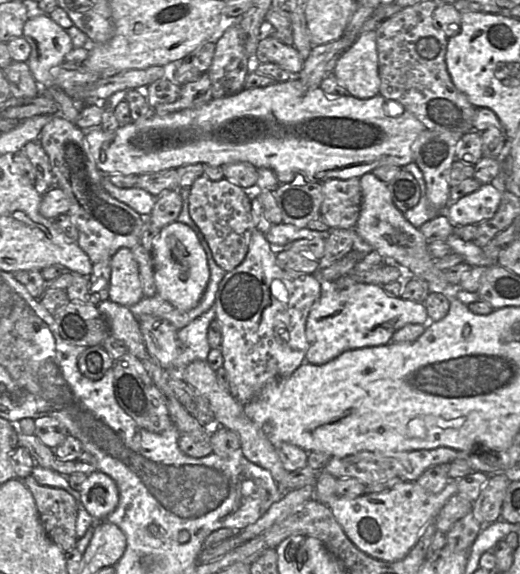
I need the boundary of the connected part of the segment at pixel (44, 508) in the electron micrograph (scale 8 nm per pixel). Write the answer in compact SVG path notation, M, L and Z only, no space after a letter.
M33 475L22 482L32 493L40 521L50 539L66 553L76 547L76 500L66 490L40 485Z

